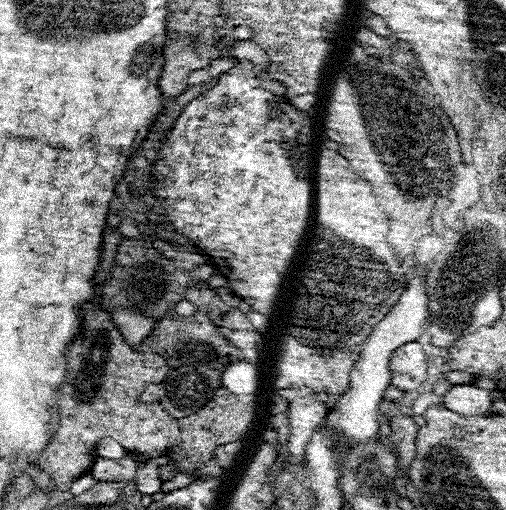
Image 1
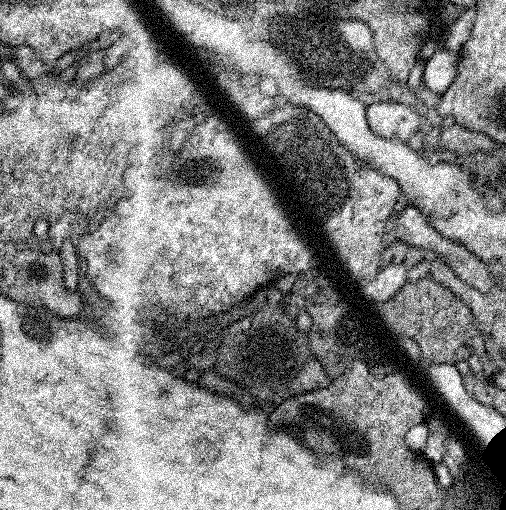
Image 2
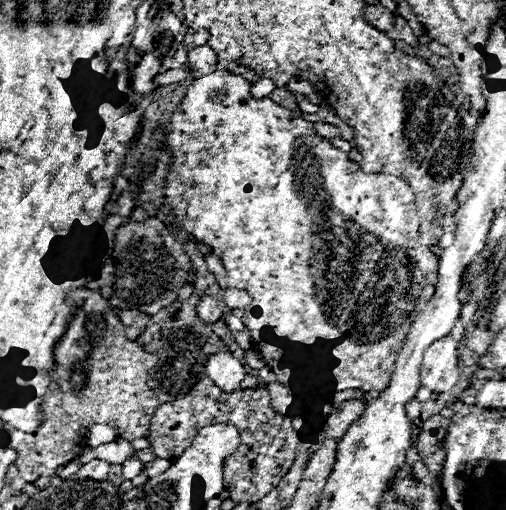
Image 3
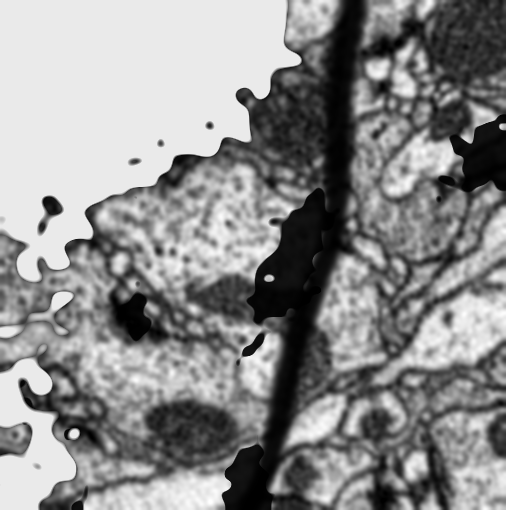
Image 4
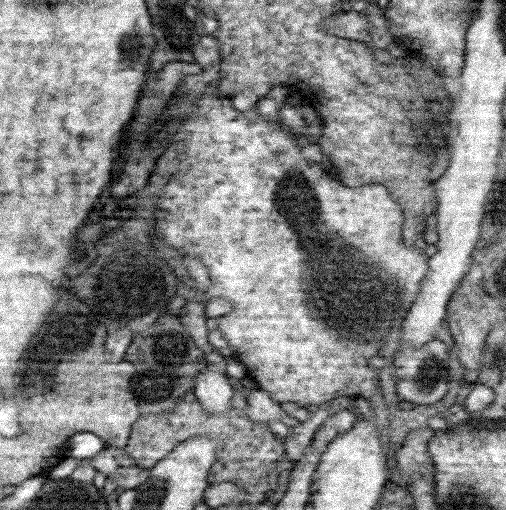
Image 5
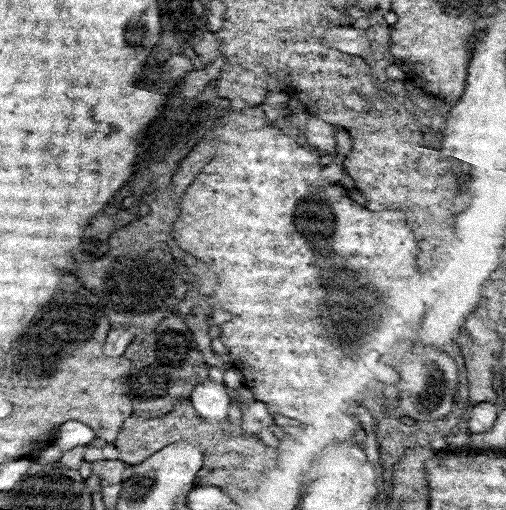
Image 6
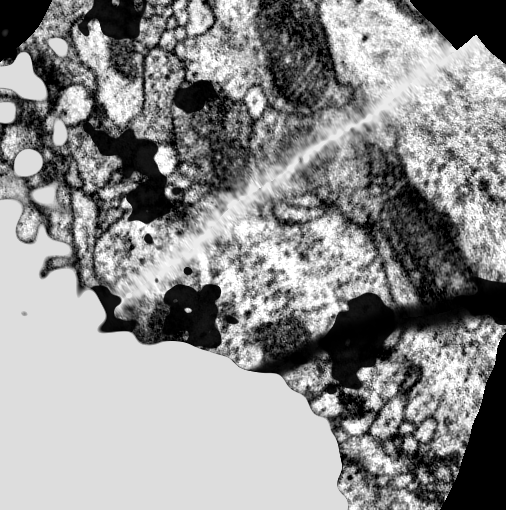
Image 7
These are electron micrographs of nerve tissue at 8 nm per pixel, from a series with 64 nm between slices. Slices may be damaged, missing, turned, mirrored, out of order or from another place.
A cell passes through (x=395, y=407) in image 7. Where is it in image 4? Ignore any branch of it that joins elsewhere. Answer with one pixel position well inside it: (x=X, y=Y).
(x=61, y=386)

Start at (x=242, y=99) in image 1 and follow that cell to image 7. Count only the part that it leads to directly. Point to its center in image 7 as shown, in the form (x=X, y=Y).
(x=231, y=298)

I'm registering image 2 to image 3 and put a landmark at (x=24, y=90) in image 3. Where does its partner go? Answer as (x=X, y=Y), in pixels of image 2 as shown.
(x=39, y=423)

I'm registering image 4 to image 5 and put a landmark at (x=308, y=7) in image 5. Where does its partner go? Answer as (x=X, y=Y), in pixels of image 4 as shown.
(x=32, y=338)

